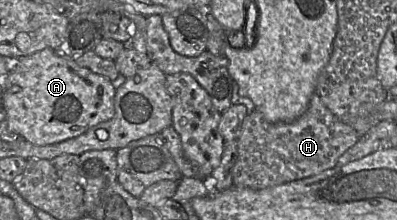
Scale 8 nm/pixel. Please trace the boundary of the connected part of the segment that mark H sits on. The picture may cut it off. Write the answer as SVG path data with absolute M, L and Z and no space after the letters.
M317 92L311 96L305 113L291 123L271 123L254 110L245 118L237 139L238 157L233 167L233 186L259 190L317 175L337 165L339 157L359 139L357 132L340 121L322 102Z

